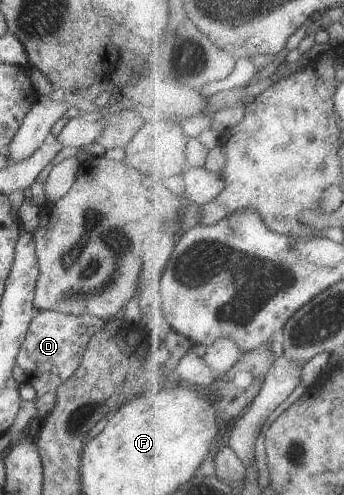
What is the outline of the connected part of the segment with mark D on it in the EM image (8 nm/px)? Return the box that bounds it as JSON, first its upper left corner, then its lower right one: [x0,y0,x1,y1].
[16,310,106,397]

